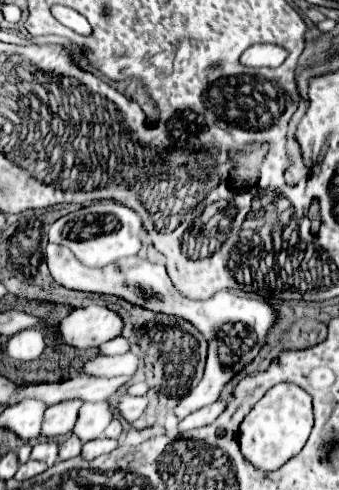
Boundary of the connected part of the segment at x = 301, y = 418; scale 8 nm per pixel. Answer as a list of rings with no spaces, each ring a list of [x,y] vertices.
[[[278,384],[264,394],[240,426],[240,450],[262,472],[276,472],[302,450],[312,430],[312,398],[296,384]]]

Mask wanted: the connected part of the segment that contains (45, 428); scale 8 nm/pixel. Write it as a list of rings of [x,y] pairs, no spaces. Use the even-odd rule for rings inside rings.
[[[66,400],[66,402],[58,402],[58,404],[50,406],[46,410],[46,418],[42,424],[42,438],[64,436],[64,434],[72,432],[82,404],[84,404],[82,400]]]

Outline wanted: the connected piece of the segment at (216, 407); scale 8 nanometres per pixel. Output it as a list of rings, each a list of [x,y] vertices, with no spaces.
[[[216,400],[214,404],[208,404],[204,408],[200,408],[198,412],[190,414],[182,424],[184,428],[182,430],[192,430],[192,428],[202,428],[202,426],[208,426],[210,422],[214,422],[224,410],[226,410],[226,400]]]

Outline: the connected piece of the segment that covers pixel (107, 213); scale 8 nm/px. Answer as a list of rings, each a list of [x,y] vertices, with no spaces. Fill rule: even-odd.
[[[102,202],[94,206],[86,206],[72,214],[62,216],[50,228],[50,242],[62,244],[74,252],[74,256],[86,266],[106,266],[112,260],[136,256],[142,248],[142,234],[144,226],[138,214],[122,204],[116,202]]]

